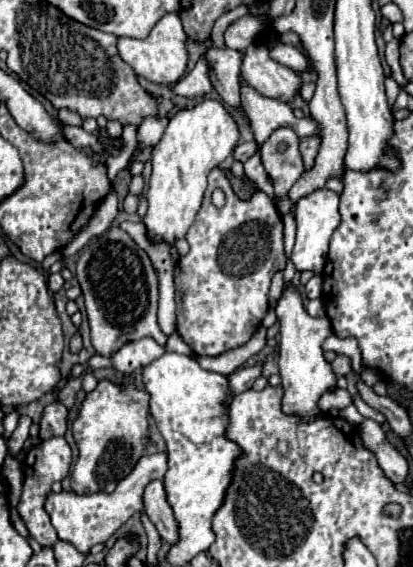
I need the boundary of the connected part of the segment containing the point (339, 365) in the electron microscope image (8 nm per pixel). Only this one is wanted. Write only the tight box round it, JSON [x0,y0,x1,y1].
[332,356,352,378]

